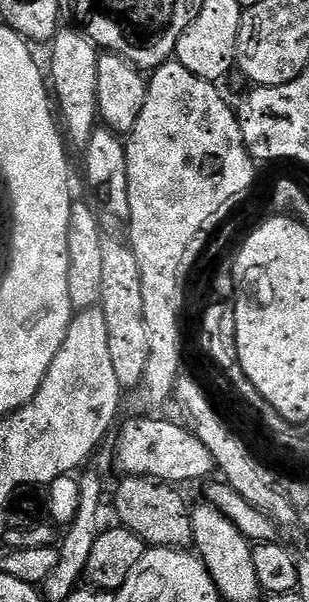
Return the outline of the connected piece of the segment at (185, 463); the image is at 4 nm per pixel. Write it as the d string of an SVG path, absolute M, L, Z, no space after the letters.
M130 420L126 425L123 426L122 429L119 427L117 429L118 432L118 453L115 454L114 460L118 463L118 468L122 471L122 474L126 476L148 476L152 480L161 480L168 484L173 484L175 486L183 486L182 484L186 484L189 480L202 480L205 481L207 478L205 476L215 475L216 469L214 466L214 459L212 458L212 453L208 451L208 446L204 446L204 442L200 442L200 438L196 438L193 432L190 431L189 427L183 426L181 423L173 424L170 420Z

